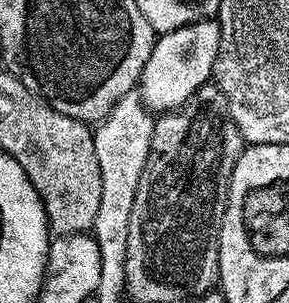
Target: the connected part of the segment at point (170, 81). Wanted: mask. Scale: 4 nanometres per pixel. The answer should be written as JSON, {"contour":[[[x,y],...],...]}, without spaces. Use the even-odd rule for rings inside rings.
{"contour":[[[195,19],[190,25],[160,34],[153,42],[147,67],[143,67],[139,82],[141,102],[150,111],[168,111],[187,104],[204,85],[210,84],[220,38],[221,27],[213,19]]]}

